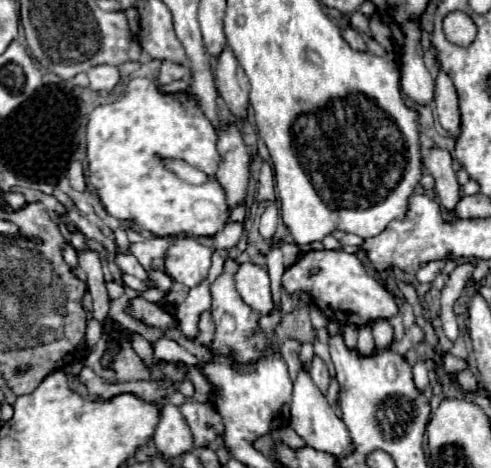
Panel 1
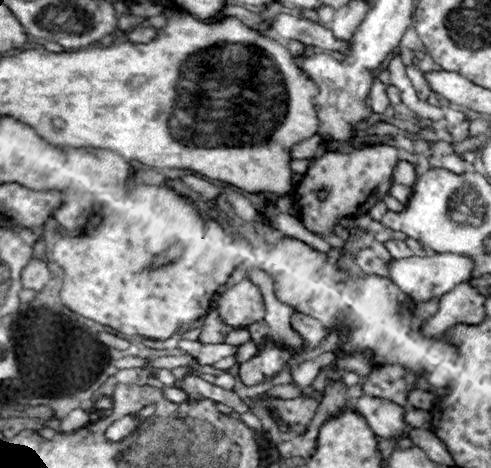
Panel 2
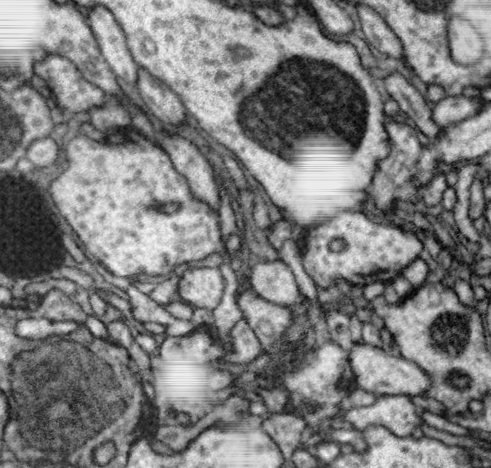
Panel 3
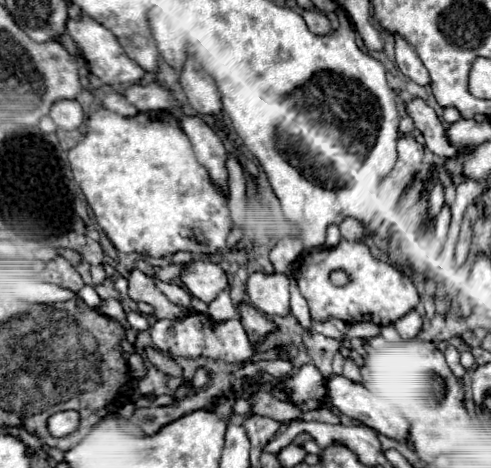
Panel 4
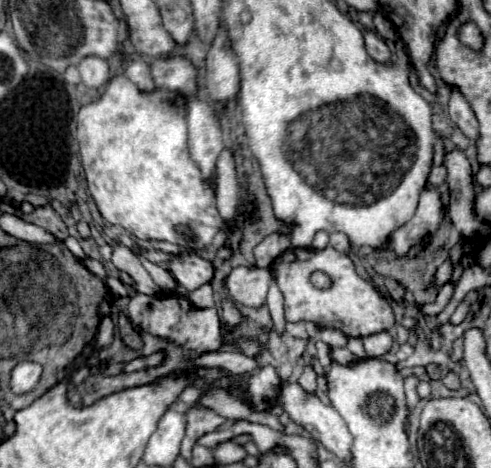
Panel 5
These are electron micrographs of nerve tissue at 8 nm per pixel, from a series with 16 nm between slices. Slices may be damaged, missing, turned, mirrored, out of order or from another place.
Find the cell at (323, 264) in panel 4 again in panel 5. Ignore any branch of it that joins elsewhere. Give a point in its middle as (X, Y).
(357, 308)

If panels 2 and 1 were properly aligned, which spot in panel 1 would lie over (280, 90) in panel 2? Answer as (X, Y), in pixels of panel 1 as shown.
(385, 193)

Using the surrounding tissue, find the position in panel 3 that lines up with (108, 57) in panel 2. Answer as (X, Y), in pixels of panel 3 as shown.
(226, 16)

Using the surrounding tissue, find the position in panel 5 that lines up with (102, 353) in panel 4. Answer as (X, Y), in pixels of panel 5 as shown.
(80, 305)

